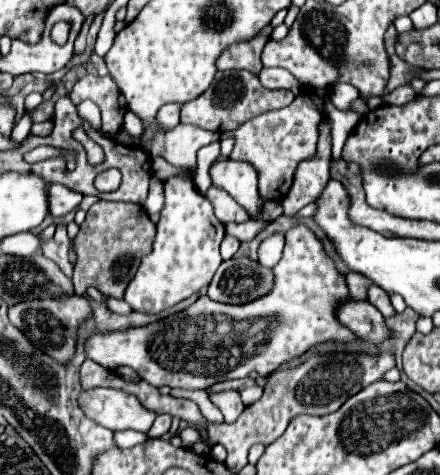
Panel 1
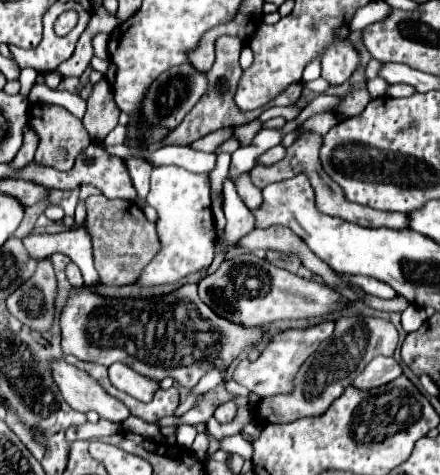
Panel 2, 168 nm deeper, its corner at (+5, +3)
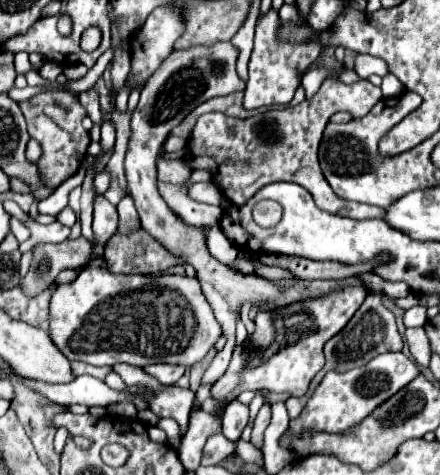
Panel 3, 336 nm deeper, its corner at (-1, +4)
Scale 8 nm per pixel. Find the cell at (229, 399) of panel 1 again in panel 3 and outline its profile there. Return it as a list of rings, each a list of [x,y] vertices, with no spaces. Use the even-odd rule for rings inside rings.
[[[230,402],[226,408],[224,408],[224,436],[228,440],[238,440],[242,430],[246,428],[248,424],[248,406],[246,404],[240,404],[240,402]]]

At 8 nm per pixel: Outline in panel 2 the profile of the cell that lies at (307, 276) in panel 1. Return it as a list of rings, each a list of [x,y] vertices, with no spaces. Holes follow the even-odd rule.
[[[186,283],[168,295],[148,299],[102,297],[88,285],[72,289],[60,313],[60,331],[64,355],[74,355],[80,361],[92,361],[104,367],[120,361],[140,375],[156,381],[172,377],[188,389],[210,367],[222,369],[230,365],[242,351],[248,351],[264,339],[256,327],[242,329],[242,325],[222,321],[222,317],[200,301],[196,283]]]

